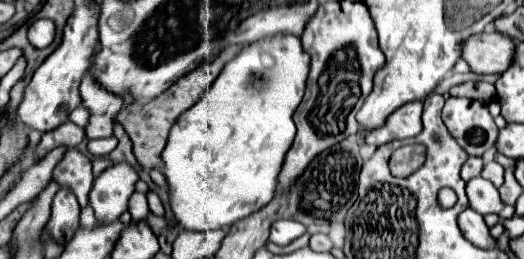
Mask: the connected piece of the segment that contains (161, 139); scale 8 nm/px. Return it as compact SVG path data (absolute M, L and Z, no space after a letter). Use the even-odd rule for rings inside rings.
M231 46L231 48L225 48L211 64L205 62L201 64L199 68L195 68L195 72L189 72L187 76L183 76L183 80L177 80L171 88L167 88L167 92L159 94L155 100L147 102L145 106L143 104L131 104L127 108L123 108L119 114L117 114L117 120L119 124L125 128L125 132L129 134L131 142L133 142L133 154L135 158L139 160L141 168L145 172L151 172L153 168L157 170L163 170L163 160L161 160L161 152L165 150L165 144L167 144L167 136L169 136L169 130L171 126L175 124L177 116L181 112L185 112L187 108L191 108L199 96L205 92L205 88L219 76L219 72L223 70L223 66L241 50L241 46Z

